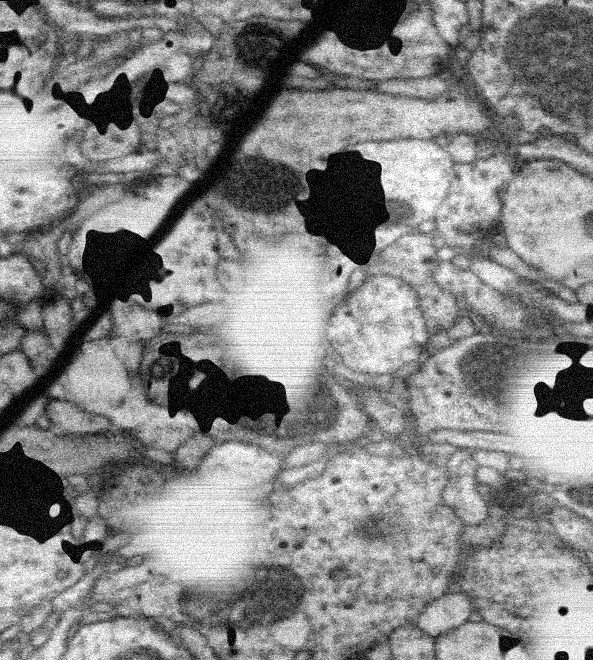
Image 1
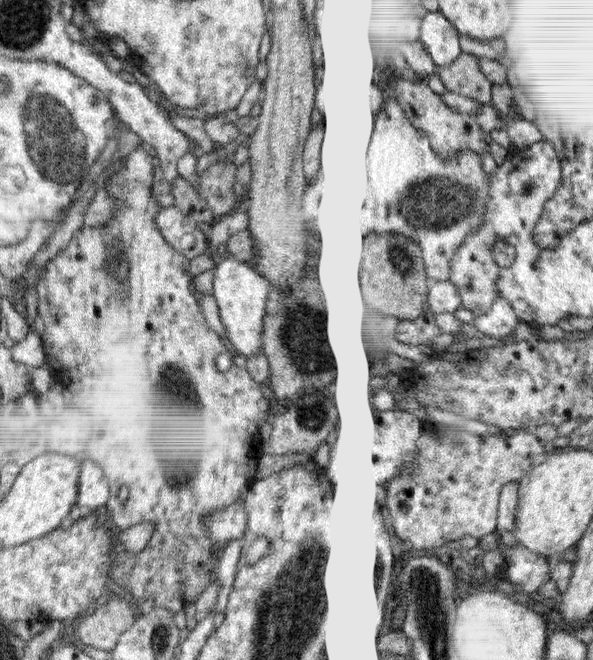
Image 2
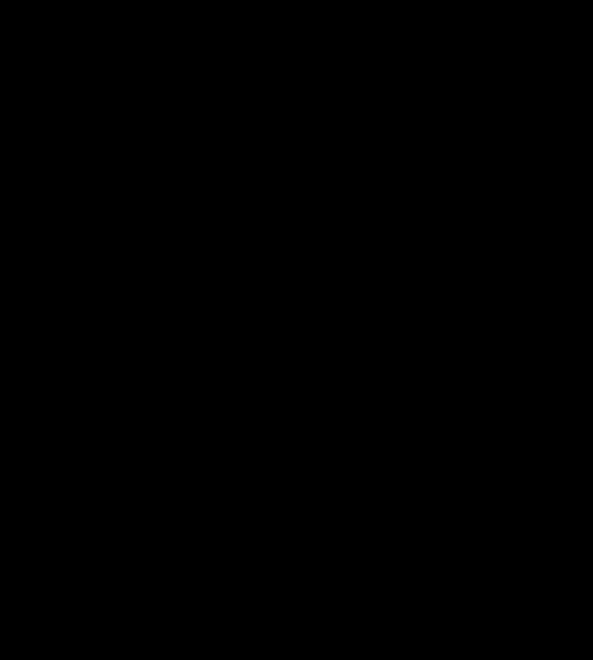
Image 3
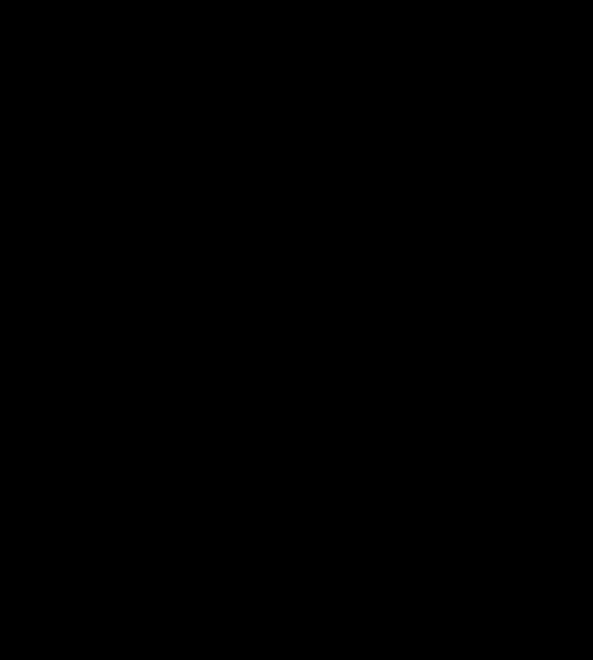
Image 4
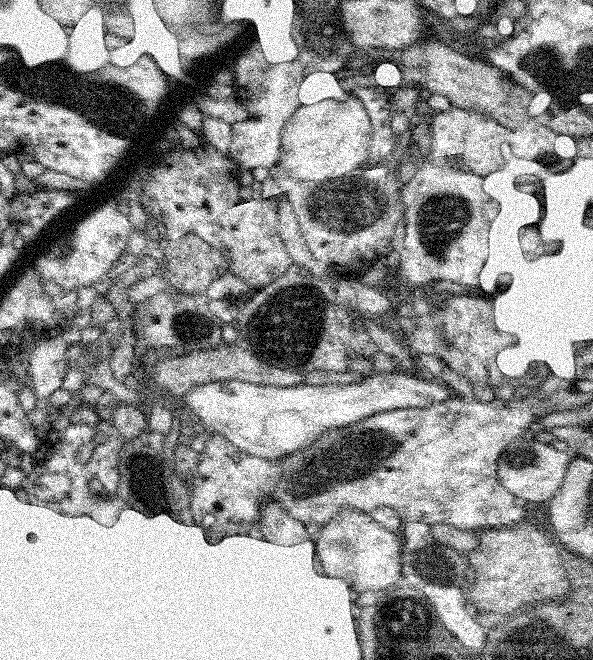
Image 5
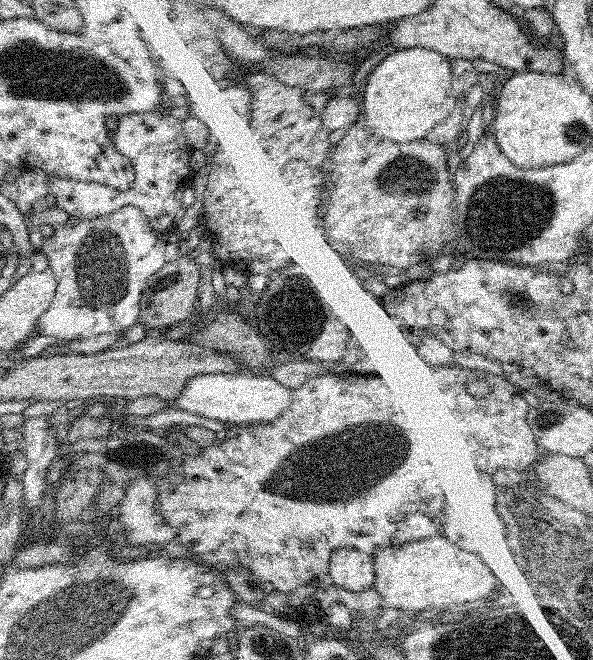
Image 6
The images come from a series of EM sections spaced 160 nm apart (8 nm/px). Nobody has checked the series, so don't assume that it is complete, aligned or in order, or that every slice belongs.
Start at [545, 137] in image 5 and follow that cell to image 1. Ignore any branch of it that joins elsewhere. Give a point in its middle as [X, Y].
[556, 219]

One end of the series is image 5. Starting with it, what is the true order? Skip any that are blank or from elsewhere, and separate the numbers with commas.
5, 6, 2, 1

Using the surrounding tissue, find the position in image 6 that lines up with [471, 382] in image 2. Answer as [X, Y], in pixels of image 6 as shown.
[244, 221]

